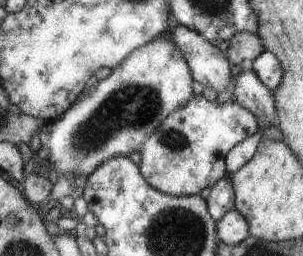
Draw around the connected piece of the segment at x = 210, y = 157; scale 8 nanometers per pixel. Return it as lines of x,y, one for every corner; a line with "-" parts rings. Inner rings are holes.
203,94
171,113
145,141
139,152
139,169
156,190
172,196
193,196
211,189
217,181
227,177
225,156
235,145
255,135
259,119
239,103
228,99
225,103
208,101

